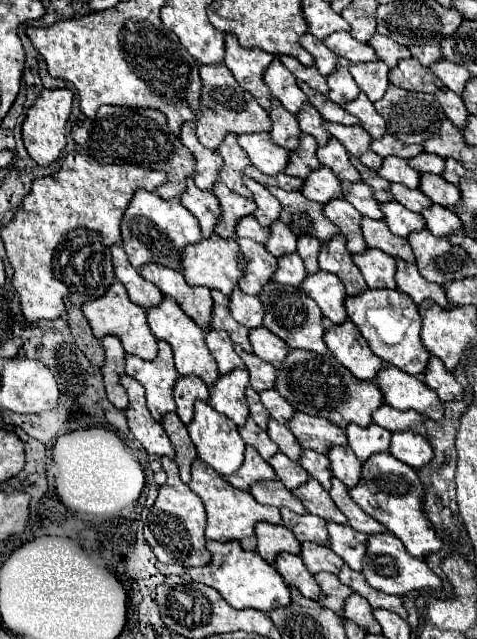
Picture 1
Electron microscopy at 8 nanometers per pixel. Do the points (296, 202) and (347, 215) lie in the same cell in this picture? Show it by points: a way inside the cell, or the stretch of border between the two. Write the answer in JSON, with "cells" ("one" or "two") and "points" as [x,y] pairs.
{"cells":"two","points":[[323,206],[324,217],[326,217],[327,220],[330,220],[334,225],[336,225],[336,227],[339,227],[341,234]]}

